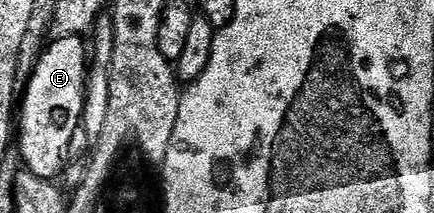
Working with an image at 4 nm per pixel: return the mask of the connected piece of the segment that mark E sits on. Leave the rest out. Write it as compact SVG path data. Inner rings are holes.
M83 36L52 39L43 49L35 73L26 81L21 98L21 111L17 116L17 151L26 171L46 180L64 175L71 143L81 132L89 75L89 48L83 42Z

